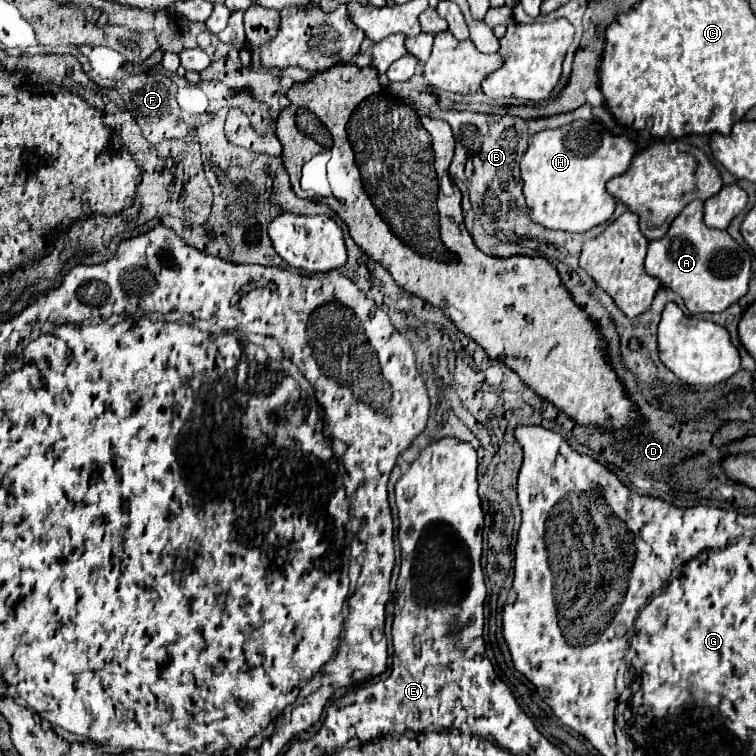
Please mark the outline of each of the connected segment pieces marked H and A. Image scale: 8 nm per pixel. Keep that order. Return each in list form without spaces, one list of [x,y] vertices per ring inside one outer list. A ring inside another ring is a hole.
[[[578,119],[566,127],[546,129],[532,135],[528,143],[528,151],[520,161],[524,197],[526,197],[526,205],[532,209],[532,219],[548,229],[560,229],[572,233],[582,233],[596,225],[606,223],[616,209],[616,199],[606,191],[606,183],[612,177],[626,173],[634,155],[636,155],[636,143],[624,135],[608,133],[608,129],[600,121]]]
[[[692,201],[692,205],[688,205],[676,221],[672,221],[662,239],[648,243],[646,271],[682,297],[692,315],[722,313],[748,293],[750,253],[726,231],[706,227],[702,221],[702,203]]]

